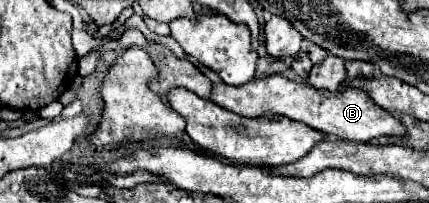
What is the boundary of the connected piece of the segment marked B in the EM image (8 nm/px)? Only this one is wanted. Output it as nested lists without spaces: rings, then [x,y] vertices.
[[[280,73],[262,75],[262,77],[256,75],[250,83],[240,87],[218,83],[212,87],[210,101],[232,113],[246,117],[260,117],[266,113],[284,115],[288,119],[306,123],[308,127],[324,135],[332,135],[348,141],[370,141],[372,137],[380,137],[380,135],[404,135],[404,125],[392,113],[380,109],[368,97],[368,93],[364,93],[364,89],[346,87],[338,91],[326,91],[326,89],[308,87],[306,83],[296,83]]]

